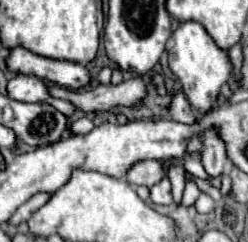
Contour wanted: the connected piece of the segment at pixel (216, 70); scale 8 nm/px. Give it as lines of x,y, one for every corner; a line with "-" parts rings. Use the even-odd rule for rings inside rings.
184,21
180,23
174,31
172,31
172,41
170,41
170,49
168,49
168,65
172,69
172,73
178,77
178,81
182,83
184,95
188,97
190,105
196,107
200,113
206,113
208,109
212,109
216,105
216,97
218,91
224,83
228,83
230,79
230,59
226,55
226,51
222,51
212,37
206,33
206,29
202,25
198,25
196,21

